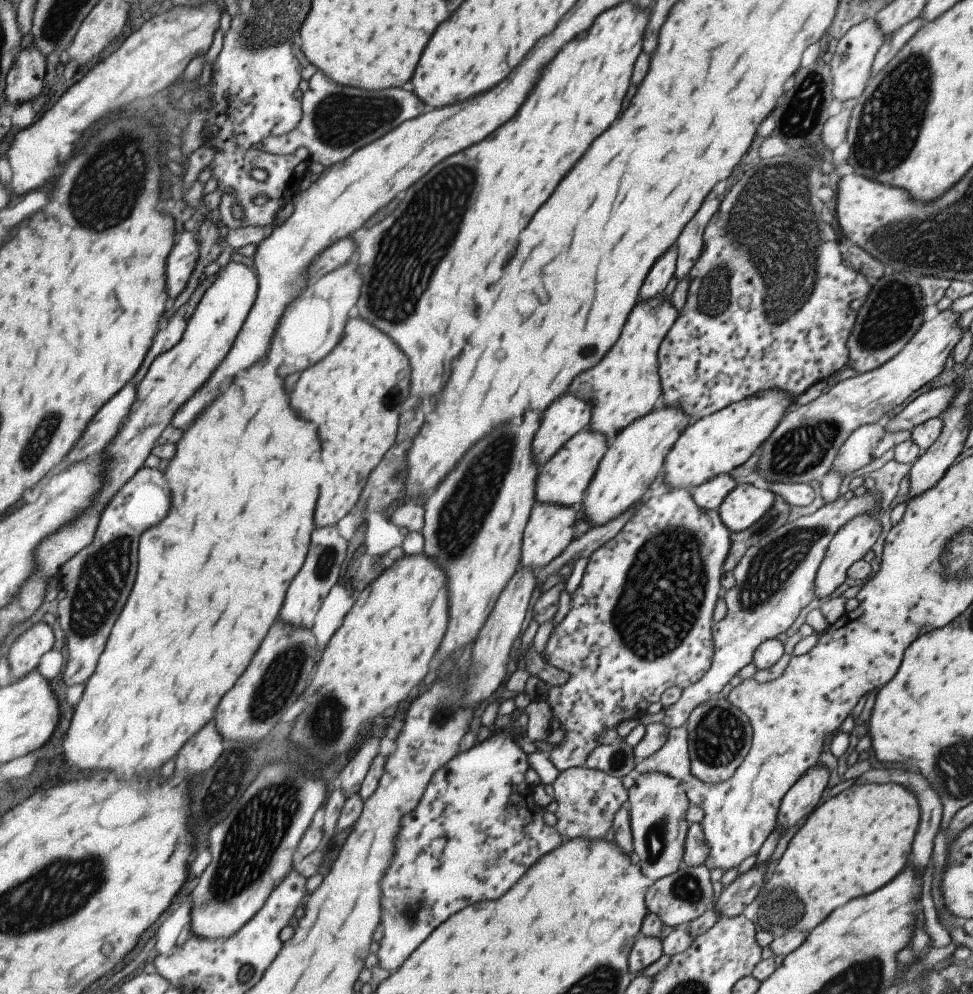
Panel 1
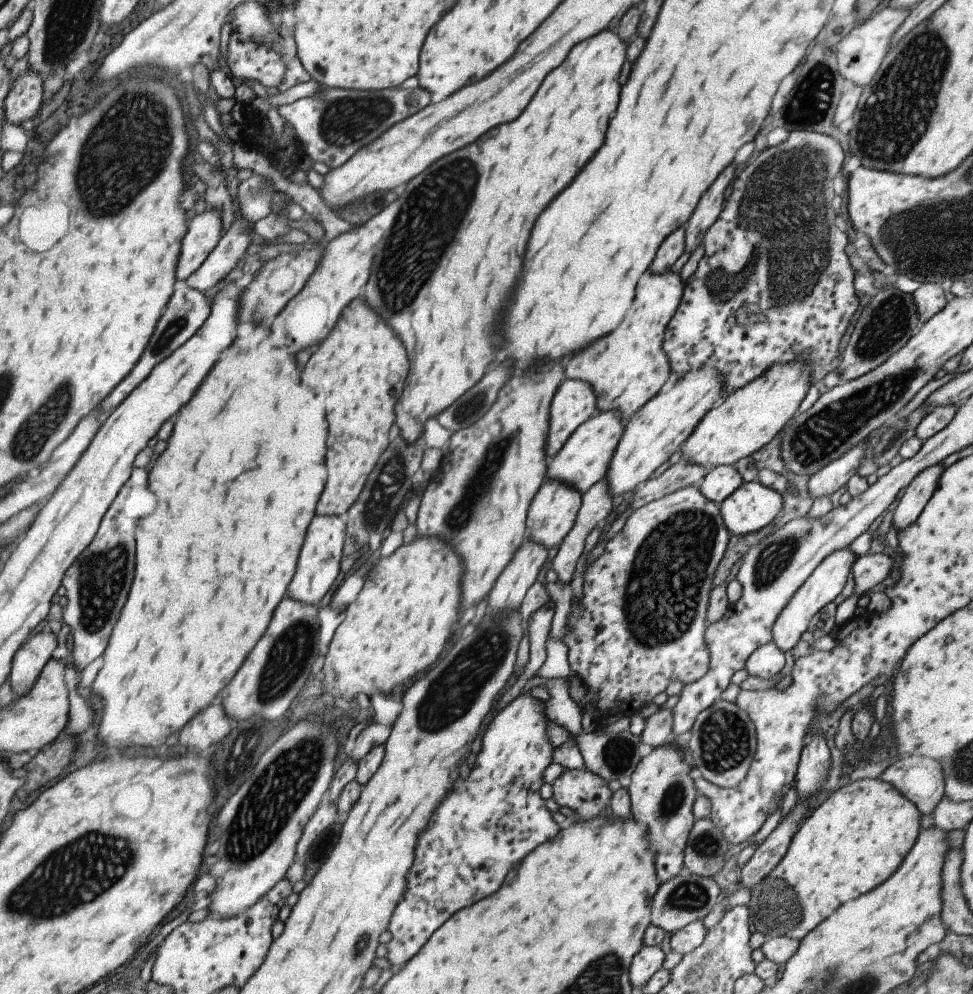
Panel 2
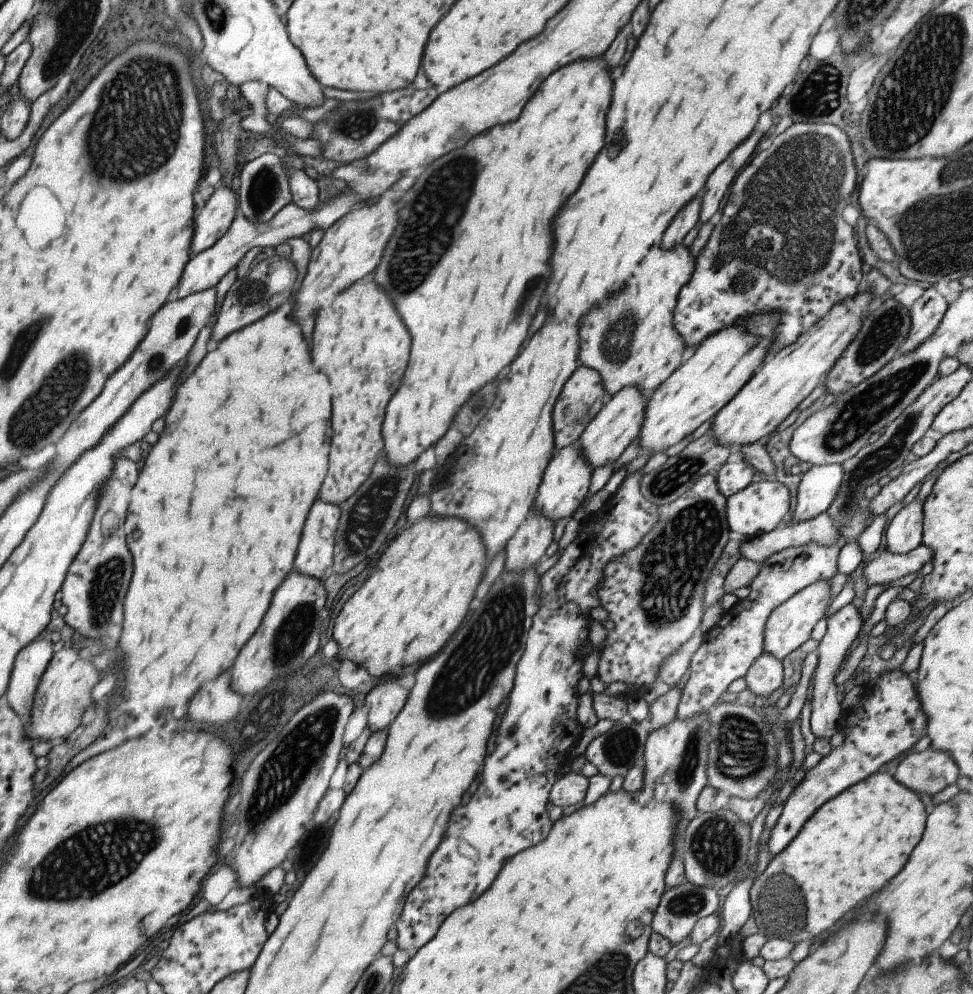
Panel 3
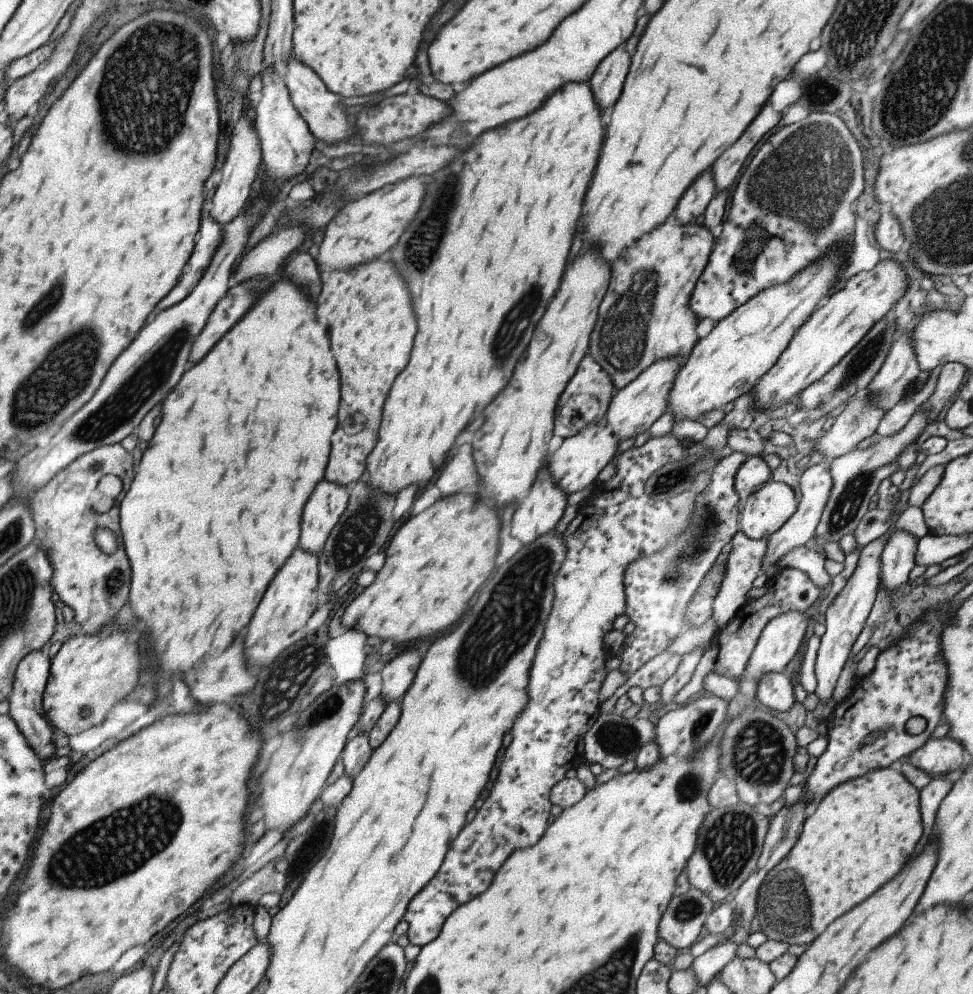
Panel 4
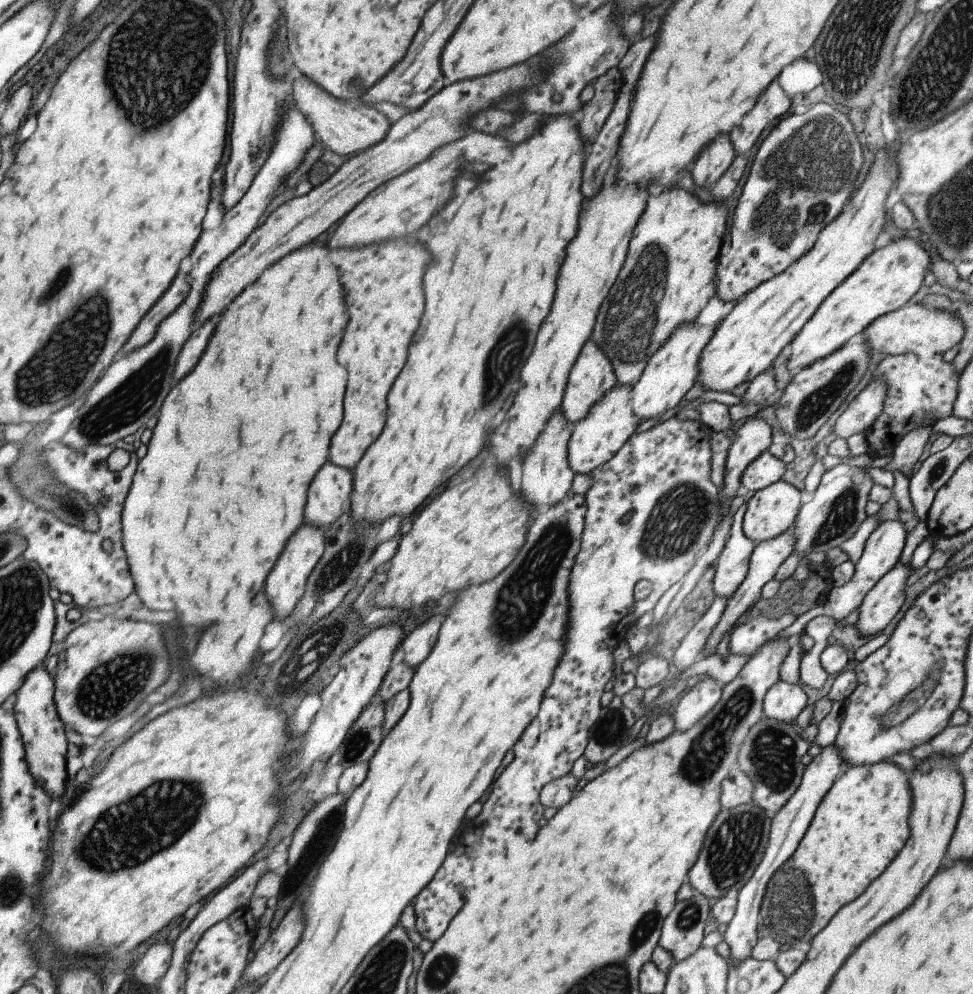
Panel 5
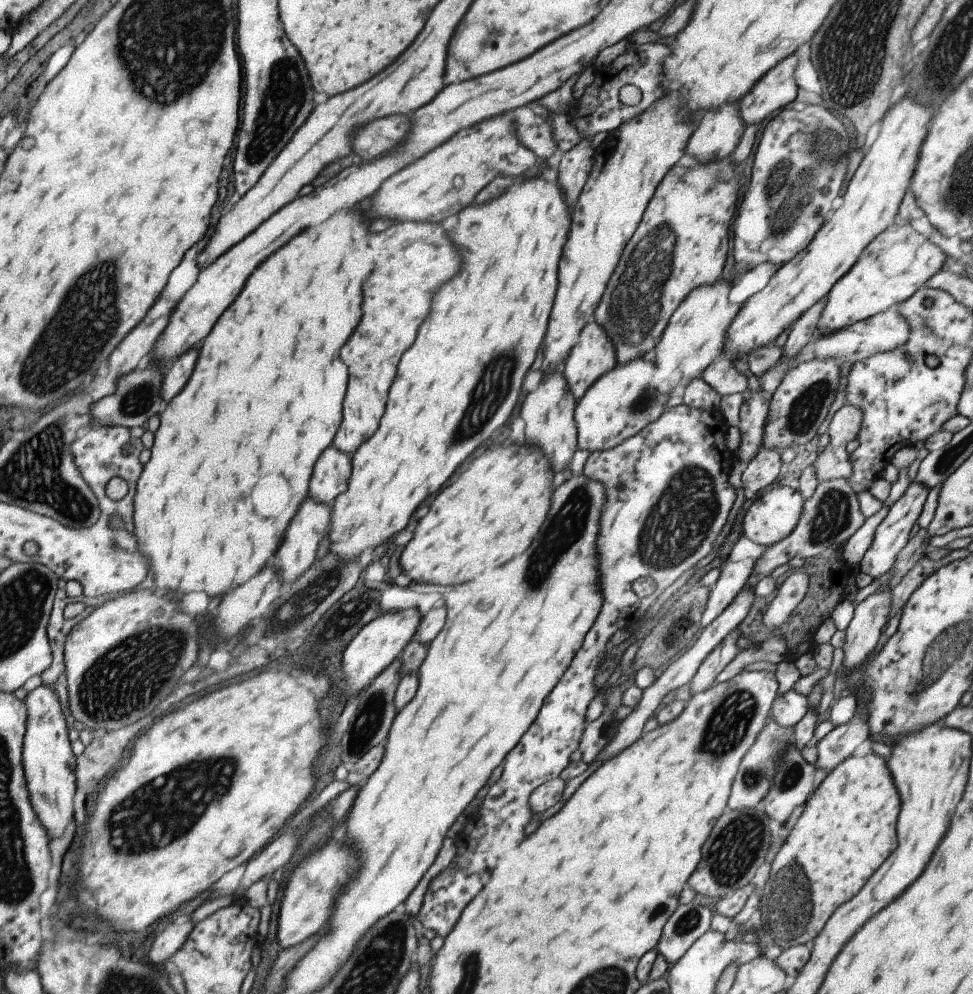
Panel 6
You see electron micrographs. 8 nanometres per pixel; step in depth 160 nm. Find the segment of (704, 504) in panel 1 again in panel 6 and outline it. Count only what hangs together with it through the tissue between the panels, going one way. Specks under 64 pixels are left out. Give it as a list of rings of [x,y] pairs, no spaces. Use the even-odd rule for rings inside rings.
[[[759,447],[741,473],[742,488],[755,494],[775,482],[783,467],[779,455],[780,452],[775,449]]]

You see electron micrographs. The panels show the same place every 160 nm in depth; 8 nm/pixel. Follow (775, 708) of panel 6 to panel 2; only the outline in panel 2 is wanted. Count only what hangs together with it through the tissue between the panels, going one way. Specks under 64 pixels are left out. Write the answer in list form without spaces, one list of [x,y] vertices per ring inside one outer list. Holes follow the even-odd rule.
[[[773,641],[756,648],[745,661],[744,668],[749,676],[757,678],[775,677],[783,668],[783,653],[775,646]]]

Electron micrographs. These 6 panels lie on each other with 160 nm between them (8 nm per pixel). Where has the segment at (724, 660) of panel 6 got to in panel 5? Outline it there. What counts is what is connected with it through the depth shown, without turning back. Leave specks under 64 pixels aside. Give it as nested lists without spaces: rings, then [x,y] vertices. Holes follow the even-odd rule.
[[[701,675],[696,684],[689,688],[675,709],[670,710],[674,730],[685,730],[702,719],[719,700],[722,685],[709,675]]]

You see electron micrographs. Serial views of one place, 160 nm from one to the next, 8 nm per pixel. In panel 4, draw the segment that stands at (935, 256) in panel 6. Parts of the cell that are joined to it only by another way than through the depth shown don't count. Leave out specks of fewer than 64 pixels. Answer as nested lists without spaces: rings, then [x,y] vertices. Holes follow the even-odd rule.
[[[891,258],[877,262],[869,271],[851,276],[843,288],[831,293],[797,328],[775,364],[755,383],[749,392],[754,396],[754,407],[761,411],[779,406],[779,402],[797,396],[829,372],[905,294],[907,279],[901,264]]]

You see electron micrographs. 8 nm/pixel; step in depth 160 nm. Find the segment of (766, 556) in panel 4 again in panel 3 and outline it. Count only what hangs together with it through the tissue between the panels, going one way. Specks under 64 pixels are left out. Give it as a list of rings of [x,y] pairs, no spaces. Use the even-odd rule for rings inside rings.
[[[840,464],[813,465],[806,472],[799,475],[800,481],[796,488],[795,508],[793,508],[793,516],[789,524],[805,522],[814,516],[825,513],[831,501],[835,498],[841,481],[843,471]]]

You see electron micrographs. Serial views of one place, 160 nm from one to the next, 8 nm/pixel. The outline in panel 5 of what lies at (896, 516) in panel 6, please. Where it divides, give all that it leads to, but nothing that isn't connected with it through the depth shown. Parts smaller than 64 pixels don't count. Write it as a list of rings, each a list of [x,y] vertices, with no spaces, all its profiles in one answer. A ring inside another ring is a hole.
[[[898,518],[881,521],[867,537],[862,553],[857,560],[857,563],[854,565],[852,578],[840,587],[833,587],[821,604],[809,610],[808,615],[799,615],[788,627],[785,627],[781,632],[778,632],[776,636],[792,641],[802,632],[809,617],[816,615],[829,615],[830,617],[833,617],[837,623],[841,624],[843,618],[845,618],[849,612],[858,609],[858,606],[861,604],[867,591],[898,562],[907,533],[908,532],[905,531],[903,524]]]

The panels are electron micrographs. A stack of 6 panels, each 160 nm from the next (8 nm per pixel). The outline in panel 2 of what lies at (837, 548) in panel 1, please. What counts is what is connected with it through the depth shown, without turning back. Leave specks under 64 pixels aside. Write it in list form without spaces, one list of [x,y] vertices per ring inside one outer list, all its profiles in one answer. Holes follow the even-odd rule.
[[[848,548],[832,552],[815,567],[807,580],[790,596],[786,605],[778,612],[771,627],[771,641],[782,653],[787,652],[797,644],[801,634],[807,630],[811,617],[841,592],[843,584],[847,582],[849,570],[852,570],[854,560],[855,557]]]

